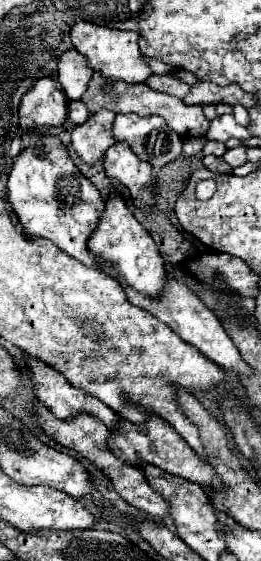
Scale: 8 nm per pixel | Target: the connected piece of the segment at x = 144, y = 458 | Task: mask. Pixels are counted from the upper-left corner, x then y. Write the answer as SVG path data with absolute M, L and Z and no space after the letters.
M120 418L120 432L112 432L112 438L108 442L110 450L124 462L142 468L144 464L158 466L164 472L170 472L174 476L180 476L190 482L198 482L202 488L212 488L216 492L222 492L222 480L216 476L214 468L208 462L202 462L198 454L182 440L178 432L168 428L168 424L160 418L148 418L146 424L136 426L124 418Z

